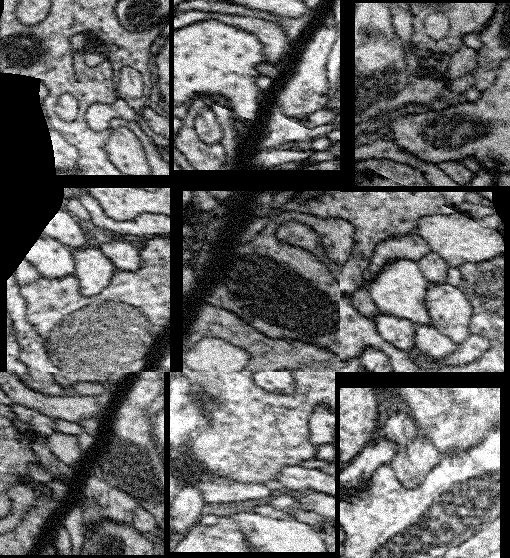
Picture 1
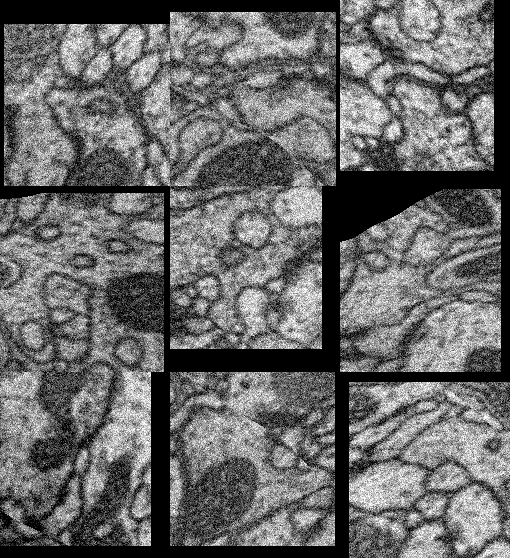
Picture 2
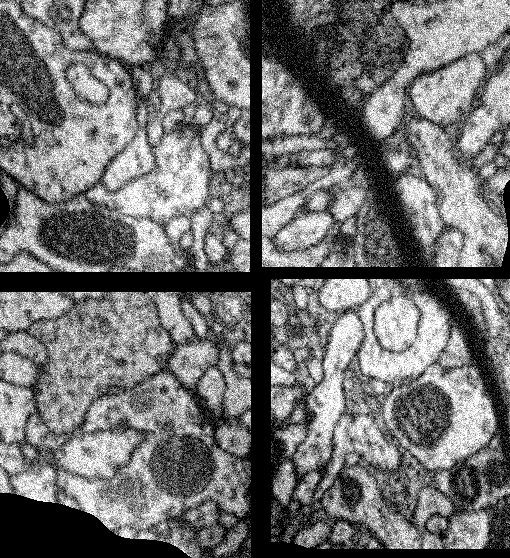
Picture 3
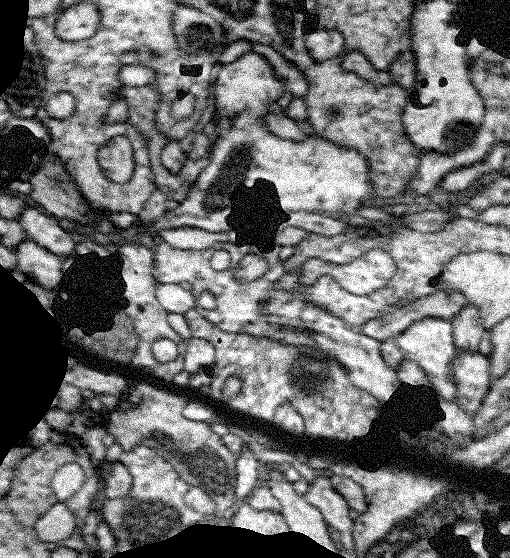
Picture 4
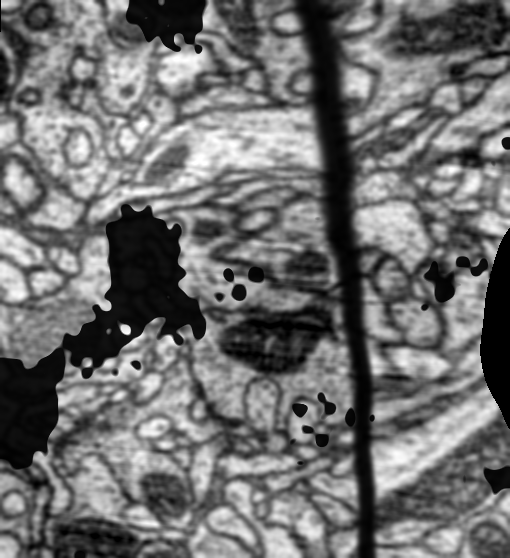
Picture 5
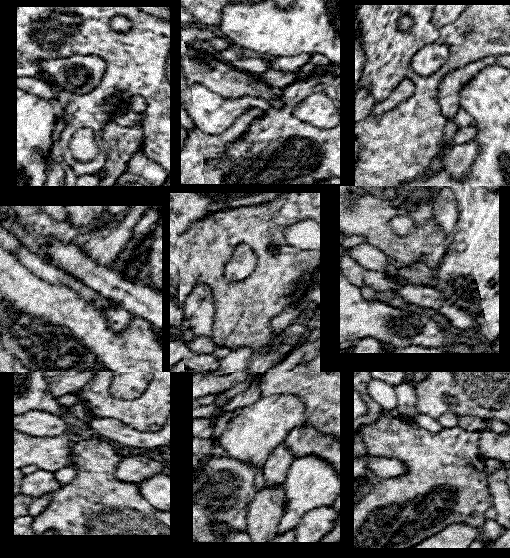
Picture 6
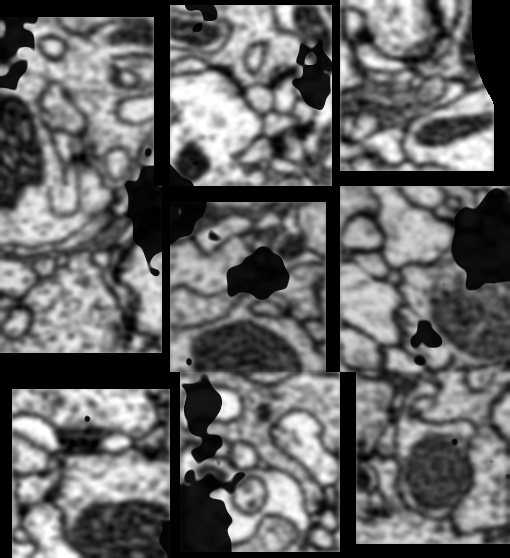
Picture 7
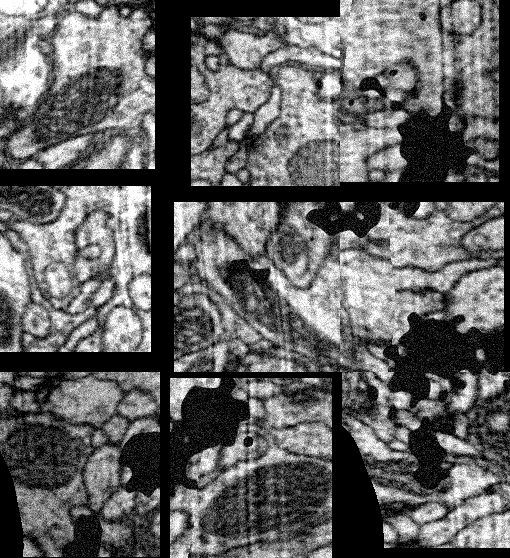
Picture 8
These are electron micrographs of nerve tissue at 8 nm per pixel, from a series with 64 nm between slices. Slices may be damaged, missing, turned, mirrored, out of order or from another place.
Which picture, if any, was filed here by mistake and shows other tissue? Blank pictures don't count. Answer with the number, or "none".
3

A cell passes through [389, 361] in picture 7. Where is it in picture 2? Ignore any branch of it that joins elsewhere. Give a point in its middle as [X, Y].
[96, 70]

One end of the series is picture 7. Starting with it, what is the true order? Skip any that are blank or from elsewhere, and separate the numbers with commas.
7, 2, 8, 1, 6, 4, 5

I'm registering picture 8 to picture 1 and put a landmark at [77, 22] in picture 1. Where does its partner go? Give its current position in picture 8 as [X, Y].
[111, 205]

